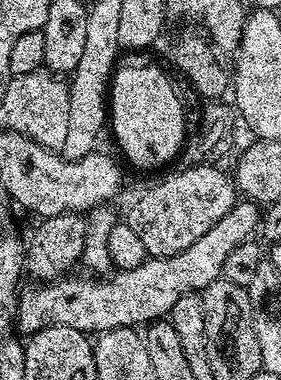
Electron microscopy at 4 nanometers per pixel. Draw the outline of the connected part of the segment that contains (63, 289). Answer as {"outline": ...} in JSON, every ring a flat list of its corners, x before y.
{"outline":[[238,200,223,220,207,228,207,232,203,232,191,248,183,248,183,252,175,256,146,257,139,268,117,270,108,276,66,276,56,282,34,285,34,290,22,289,16,323,18,331,28,336,48,326,66,326,86,332,100,332,124,326,137,328,140,322,148,324,164,319,182,296,203,292,214,280,222,277,221,269,227,256,231,256,239,244,250,241,253,233,258,233,262,217,256,202]]}

